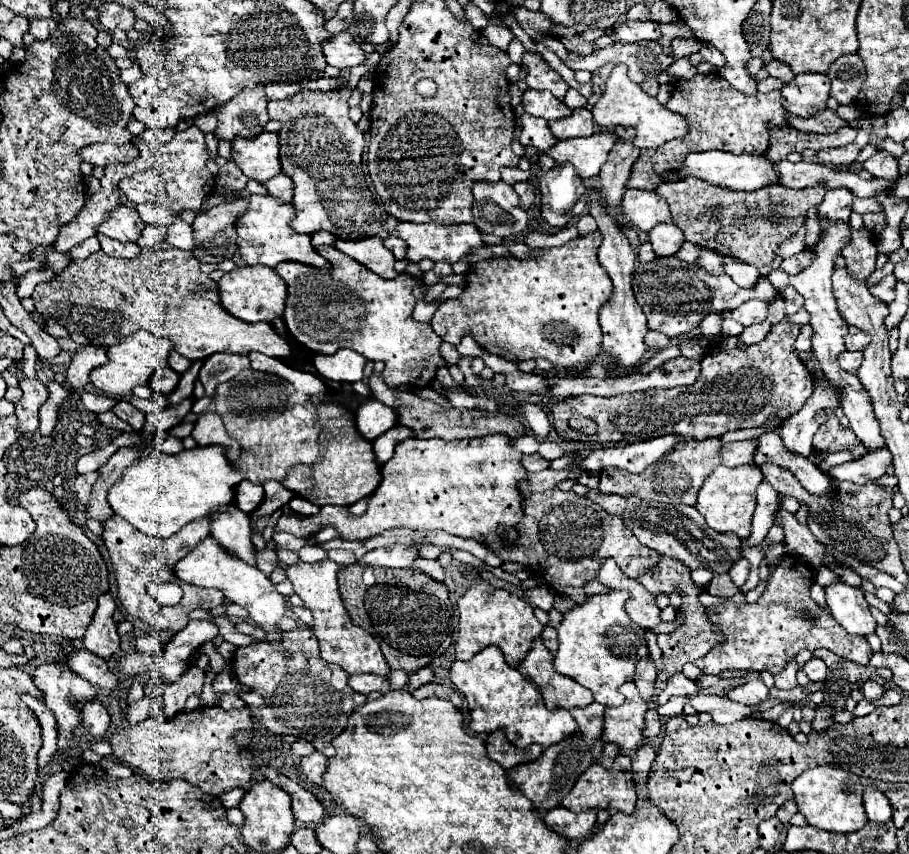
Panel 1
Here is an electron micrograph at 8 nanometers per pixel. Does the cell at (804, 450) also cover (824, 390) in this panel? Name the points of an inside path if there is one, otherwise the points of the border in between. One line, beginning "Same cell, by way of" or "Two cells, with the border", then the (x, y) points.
Same cell, by way of (806, 423)

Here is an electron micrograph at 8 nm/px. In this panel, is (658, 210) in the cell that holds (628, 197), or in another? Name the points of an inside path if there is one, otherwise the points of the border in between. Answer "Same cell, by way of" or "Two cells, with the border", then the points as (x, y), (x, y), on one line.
Same cell, by way of (642, 202)

